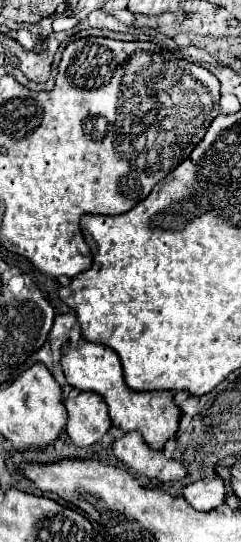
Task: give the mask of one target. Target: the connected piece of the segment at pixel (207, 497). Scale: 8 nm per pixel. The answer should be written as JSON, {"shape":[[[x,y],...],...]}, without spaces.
{"shape":[[[221,477],[195,481],[179,491],[195,509],[211,511],[225,501],[225,485]]]}

